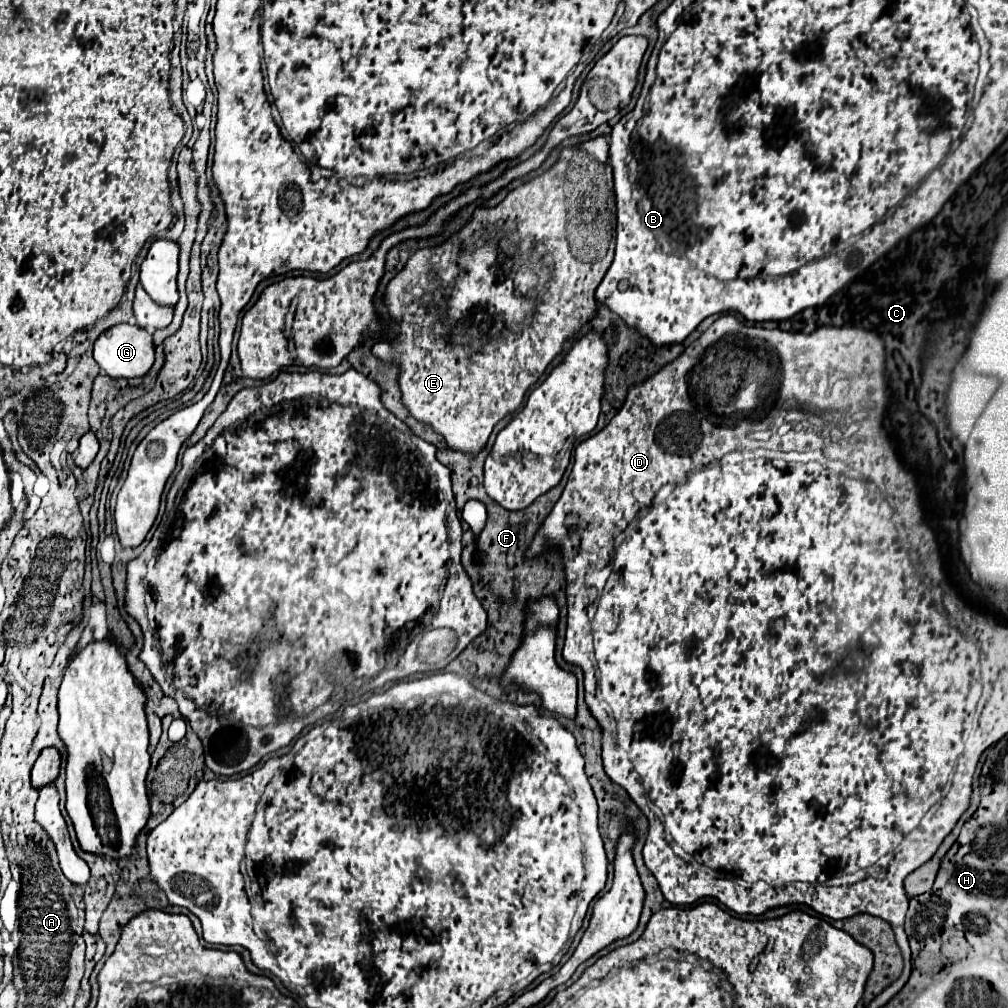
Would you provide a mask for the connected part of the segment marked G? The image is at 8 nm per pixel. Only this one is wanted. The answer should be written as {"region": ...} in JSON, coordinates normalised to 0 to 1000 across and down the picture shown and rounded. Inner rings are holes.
{"region":[[[120,320],[114,322],[110,326],[106,326],[104,330],[100,330],[94,338],[94,346],[92,346],[92,354],[98,362],[98,366],[112,374],[112,376],[130,376],[130,374],[142,374],[148,364],[152,362],[154,356],[154,348],[152,348],[152,336],[150,330],[146,330],[144,326],[136,324],[134,320]]]}

